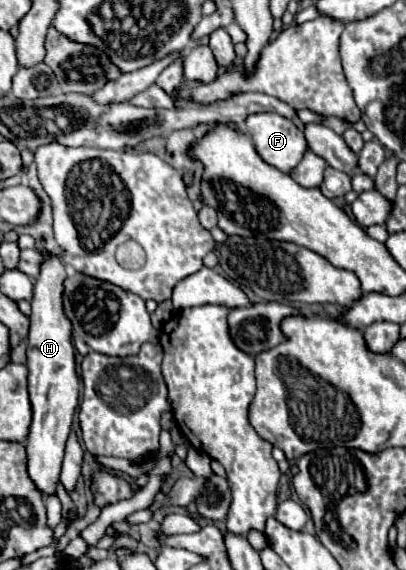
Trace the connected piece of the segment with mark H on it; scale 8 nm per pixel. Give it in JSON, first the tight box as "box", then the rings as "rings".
{"box":[25,255,79,495],"rings":[[[47,255],[41,265],[31,301],[31,329],[27,337],[27,369],[29,369],[29,399],[33,421],[25,441],[27,475],[41,495],[55,495],[65,453],[65,443],[71,433],[73,415],[79,403],[79,377],[75,373],[75,347],[71,343],[71,323],[63,313],[63,281],[65,267],[61,259]]]}

